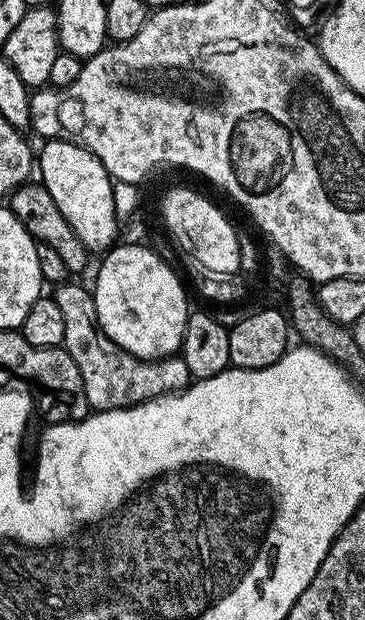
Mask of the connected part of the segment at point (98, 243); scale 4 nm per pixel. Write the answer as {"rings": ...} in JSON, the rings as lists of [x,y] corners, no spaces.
{"rings":[[[49,138],[39,148],[39,180],[55,198],[55,206],[63,210],[63,218],[71,222],[71,230],[79,234],[79,242],[90,254],[104,254],[118,243],[119,219],[115,210],[114,179],[86,148],[72,140]]]}

